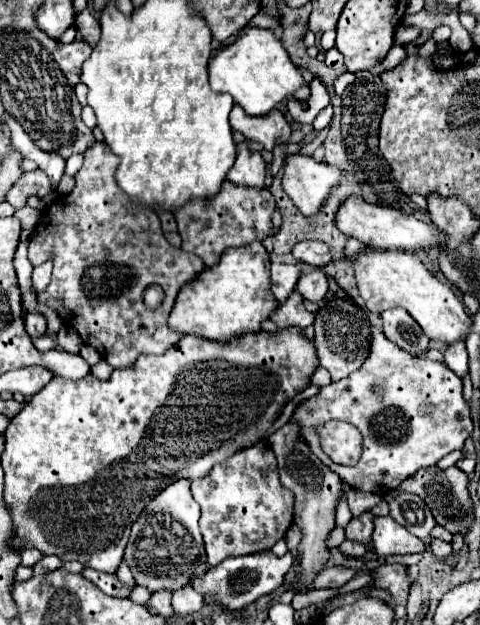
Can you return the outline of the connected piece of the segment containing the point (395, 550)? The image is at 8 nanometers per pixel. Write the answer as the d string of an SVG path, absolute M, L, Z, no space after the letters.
M374 517L372 543L378 555L406 555L422 553L426 549L418 537L408 533L392 517Z

